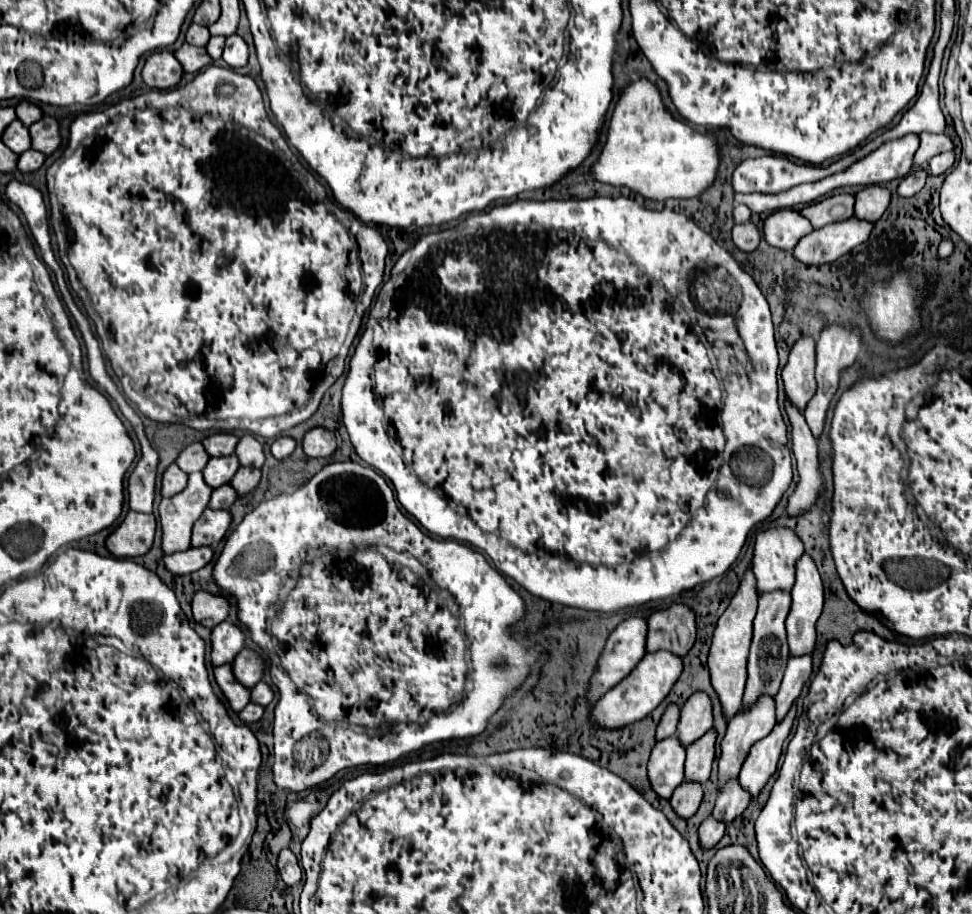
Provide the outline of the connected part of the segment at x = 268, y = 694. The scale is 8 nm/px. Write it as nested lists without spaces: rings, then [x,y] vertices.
[[[259,683],[255,689],[251,689],[251,703],[259,703],[259,705],[269,705],[273,699],[273,691],[267,683]]]

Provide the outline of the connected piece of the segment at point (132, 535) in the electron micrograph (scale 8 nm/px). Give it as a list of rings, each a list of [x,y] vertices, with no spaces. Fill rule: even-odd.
[[[129,511],[123,523],[105,539],[105,545],[115,557],[137,557],[145,555],[155,537],[155,517],[145,513]]]

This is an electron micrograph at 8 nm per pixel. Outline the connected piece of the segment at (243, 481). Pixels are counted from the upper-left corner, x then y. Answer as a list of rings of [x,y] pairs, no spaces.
[[[241,467],[241,469],[233,475],[233,479],[229,481],[229,485],[237,491],[237,495],[247,495],[247,493],[251,493],[251,491],[257,487],[259,479],[261,479],[261,471],[259,471],[259,469]]]

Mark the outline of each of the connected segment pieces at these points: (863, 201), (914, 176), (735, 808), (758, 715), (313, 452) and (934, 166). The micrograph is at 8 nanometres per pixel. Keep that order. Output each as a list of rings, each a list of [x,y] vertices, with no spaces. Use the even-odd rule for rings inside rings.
[[[865,187],[855,193],[855,217],[875,223],[889,205],[891,193],[885,187]]]
[[[919,169],[919,171],[909,173],[907,177],[901,179],[901,183],[897,187],[897,195],[899,197],[913,197],[913,195],[917,195],[923,189],[925,179],[927,179],[927,171]]]
[[[735,779],[735,783],[727,783],[727,787],[723,787],[723,791],[719,791],[719,797],[717,797],[715,809],[713,809],[713,817],[723,823],[731,823],[747,809],[749,803],[751,803],[751,797],[739,787],[739,783]]]
[[[759,699],[755,707],[747,713],[739,713],[735,719],[729,721],[727,733],[721,741],[721,755],[719,755],[719,789],[735,779],[741,771],[749,749],[767,737],[775,727],[775,701],[773,699]]]
[[[313,427],[303,435],[301,447],[307,457],[331,457],[337,449],[335,435],[323,427]]]
[[[947,151],[947,153],[933,157],[929,163],[929,175],[943,175],[953,165],[953,161],[955,161],[953,151]]]

